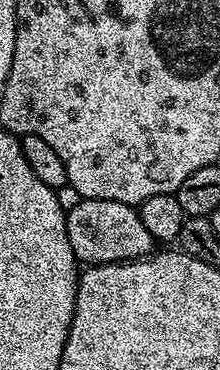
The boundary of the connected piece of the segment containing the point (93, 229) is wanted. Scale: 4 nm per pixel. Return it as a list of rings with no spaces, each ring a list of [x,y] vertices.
[[[83,200],[69,205],[66,213],[68,242],[72,242],[74,257],[83,265],[122,264],[125,260],[141,260],[155,251],[156,242],[148,234],[140,214],[133,204],[111,200]]]

